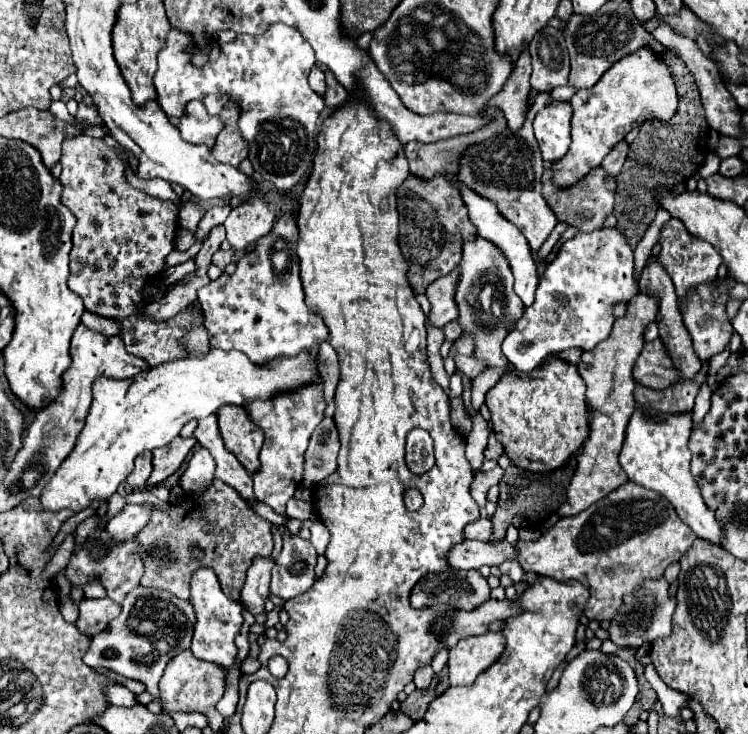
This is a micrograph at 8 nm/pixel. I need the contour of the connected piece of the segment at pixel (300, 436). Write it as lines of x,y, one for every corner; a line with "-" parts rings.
323,383
303,385
301,389
295,389
295,393
293,391
277,393
267,401
263,399
247,401
245,411
249,413
251,421
259,425
261,431
265,433
265,443
259,455
261,469
253,475
255,497
273,509
275,505
287,505
287,501
293,497
293,493
303,481
303,461
305,461
309,437
323,419
323,411
325,411

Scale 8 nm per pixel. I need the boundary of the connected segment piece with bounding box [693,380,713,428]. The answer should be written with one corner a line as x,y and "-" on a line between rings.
706,380
701,384
700,390
695,399
693,408
693,428
695,428
702,420
711,406
711,397
713,393

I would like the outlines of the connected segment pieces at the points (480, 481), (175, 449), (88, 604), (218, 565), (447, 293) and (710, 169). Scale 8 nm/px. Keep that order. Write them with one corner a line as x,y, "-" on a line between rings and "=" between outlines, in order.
499,465
489,471
478,472
475,475
470,487
470,493
479,507
485,507
485,497
487,497
489,487
497,485
497,481
502,479
503,475
504,470
=
175,437
175,441
171,441
165,447
159,447
153,451
153,473
147,479
149,485
157,485
161,481
165,481
169,475
173,475
181,463
185,461
187,453
193,449
193,445
197,443
195,437
183,439
183,437
=
109,597
103,599
83,599
79,605
77,629
79,633
93,637
107,629
107,625
121,613
121,605
115,605
=
214,479
205,493
198,497
187,497
183,505
171,507
169,515
157,509
149,525
139,531
139,541
147,545
145,575
141,585
165,589
179,599
187,599
189,579
191,573
197,569
197,565
191,565
191,561
187,561
187,545
203,545
207,553
203,561
199,561
199,565
209,565
211,569
215,569
215,573
219,573
223,593
229,599
239,601
245,571
249,569
253,557
269,557
273,551
271,527
273,525
267,519
259,517
251,507
245,505
245,501
232,487
=
459,269
451,271
447,277
441,277
439,281
433,281
425,295
431,303
431,311
427,315
427,321
435,327
445,327
449,321
457,319
457,309
455,309
455,281
459,279
=
709,153
709,157
707,157
707,161
705,161
705,165
701,167
701,171
699,171
699,175
703,177
703,179
707,179
707,177
711,177
711,175
715,175
717,171
719,171
719,157
717,155
713,155
713,153

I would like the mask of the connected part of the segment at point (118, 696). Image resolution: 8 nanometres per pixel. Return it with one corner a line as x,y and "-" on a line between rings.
111,687
111,689
107,691
107,697
111,697
111,703
113,703
113,705
121,705
121,707
139,705
135,693
129,691
127,687

